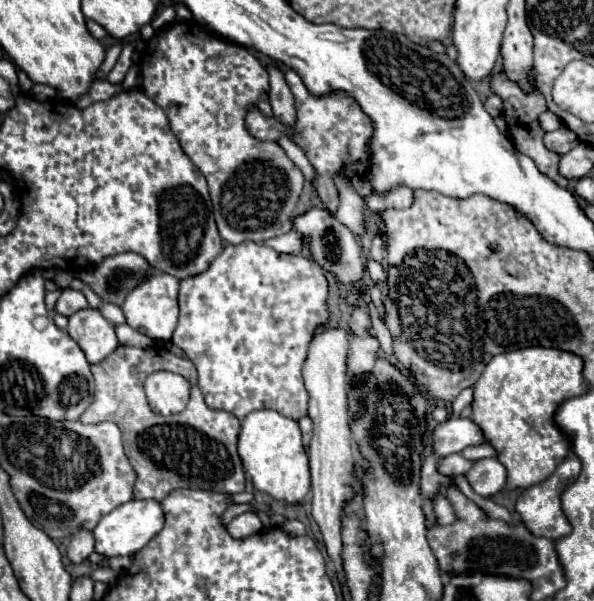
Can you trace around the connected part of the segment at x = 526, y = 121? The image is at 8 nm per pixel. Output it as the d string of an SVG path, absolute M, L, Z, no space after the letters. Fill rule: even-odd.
M502 70L500 74L490 76L490 88L492 88L492 92L498 94L498 96L502 98L502 102L504 102L504 112L502 112L502 114L504 114L504 118L506 118L508 136L510 136L514 148L516 148L518 152L530 156L530 158L536 162L536 166L538 166L544 174L548 174L548 178L552 178L558 186L564 186L564 188L566 188L566 186L568 186L568 178L564 178L564 176L558 172L560 154L556 154L556 152L552 152L552 150L548 150L548 148L544 146L544 134L546 134L546 132L542 130L542 126L540 126L540 122L538 122L538 116L540 116L542 112L546 112L548 108L546 108L544 96L538 92L538 88L532 88L530 92L524 92L522 86L516 84L516 82L512 82L512 80L506 76L504 70Z

